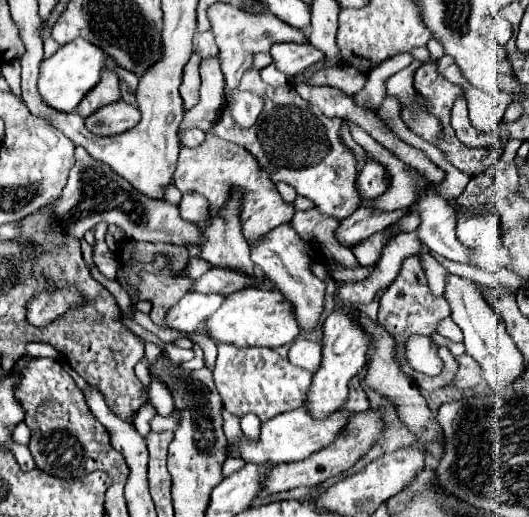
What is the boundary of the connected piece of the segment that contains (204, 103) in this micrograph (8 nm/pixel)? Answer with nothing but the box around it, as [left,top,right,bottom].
[178,58,224,134]

